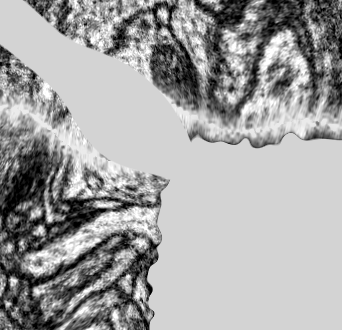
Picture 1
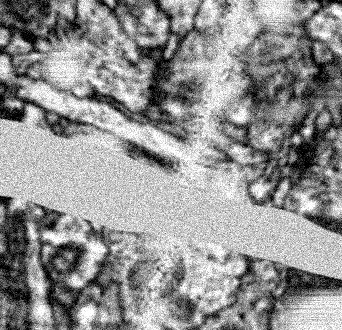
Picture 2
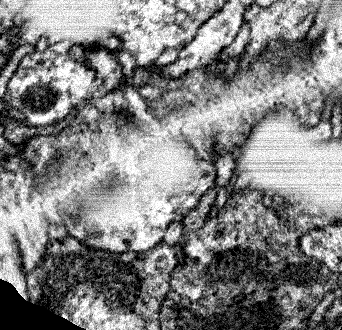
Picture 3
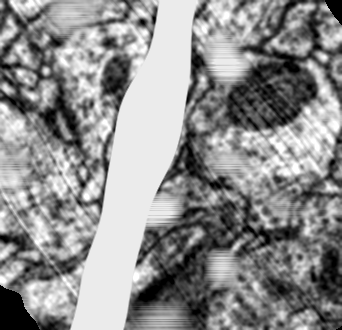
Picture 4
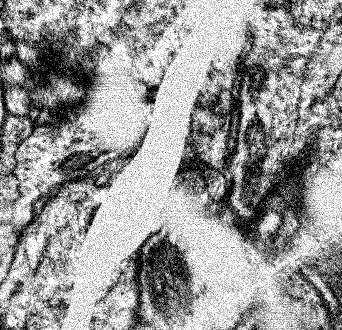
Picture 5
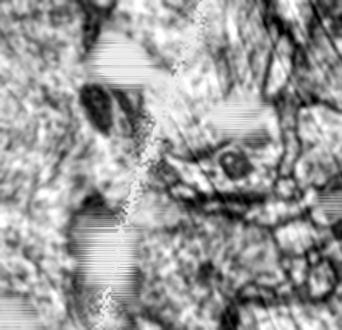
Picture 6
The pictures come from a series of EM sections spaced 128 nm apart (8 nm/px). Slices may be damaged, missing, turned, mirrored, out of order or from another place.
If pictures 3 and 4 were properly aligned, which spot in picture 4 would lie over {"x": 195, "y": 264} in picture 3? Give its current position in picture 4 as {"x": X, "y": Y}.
{"x": 335, "y": 217}

